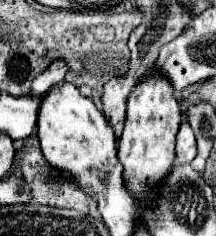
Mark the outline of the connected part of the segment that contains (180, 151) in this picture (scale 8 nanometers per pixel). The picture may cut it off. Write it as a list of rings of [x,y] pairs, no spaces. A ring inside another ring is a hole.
[[[182,121],[178,137],[176,137],[176,161],[190,163],[196,157],[196,139],[186,121]]]

